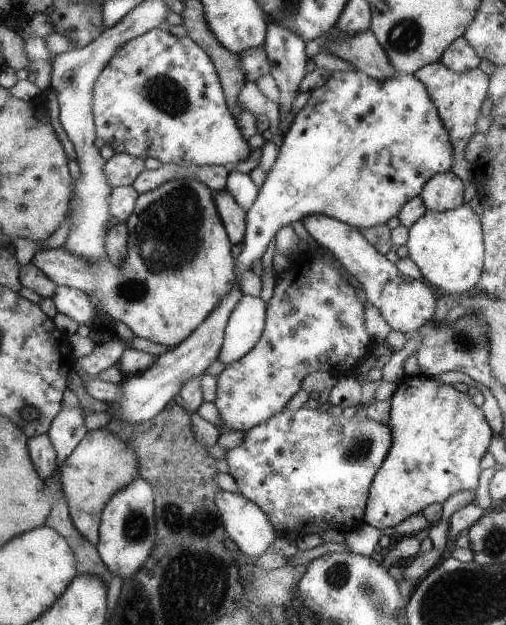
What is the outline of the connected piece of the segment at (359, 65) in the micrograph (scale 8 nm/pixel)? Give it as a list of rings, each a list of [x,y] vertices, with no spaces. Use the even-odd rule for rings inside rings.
[[[333,25],[322,36],[322,40],[324,52],[346,61],[372,79],[387,79],[395,72],[369,28],[353,35],[341,35],[336,25]]]

